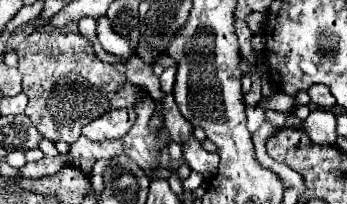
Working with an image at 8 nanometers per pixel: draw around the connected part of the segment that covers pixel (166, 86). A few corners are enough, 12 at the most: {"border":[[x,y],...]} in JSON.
{"border":[[166,68],[160,76],[164,92],[172,92],[176,68]]}

